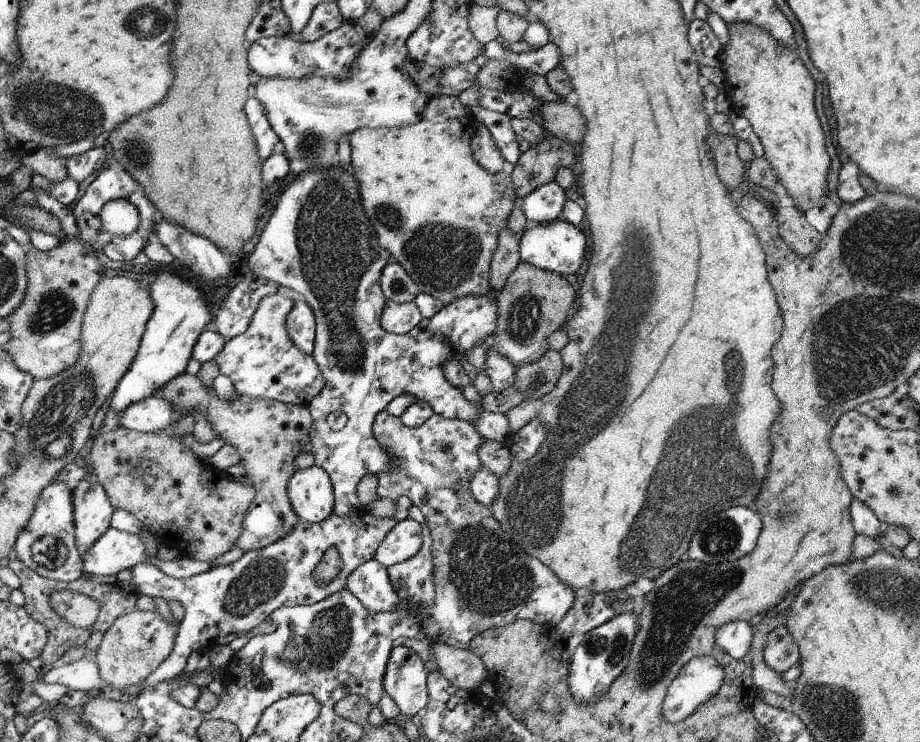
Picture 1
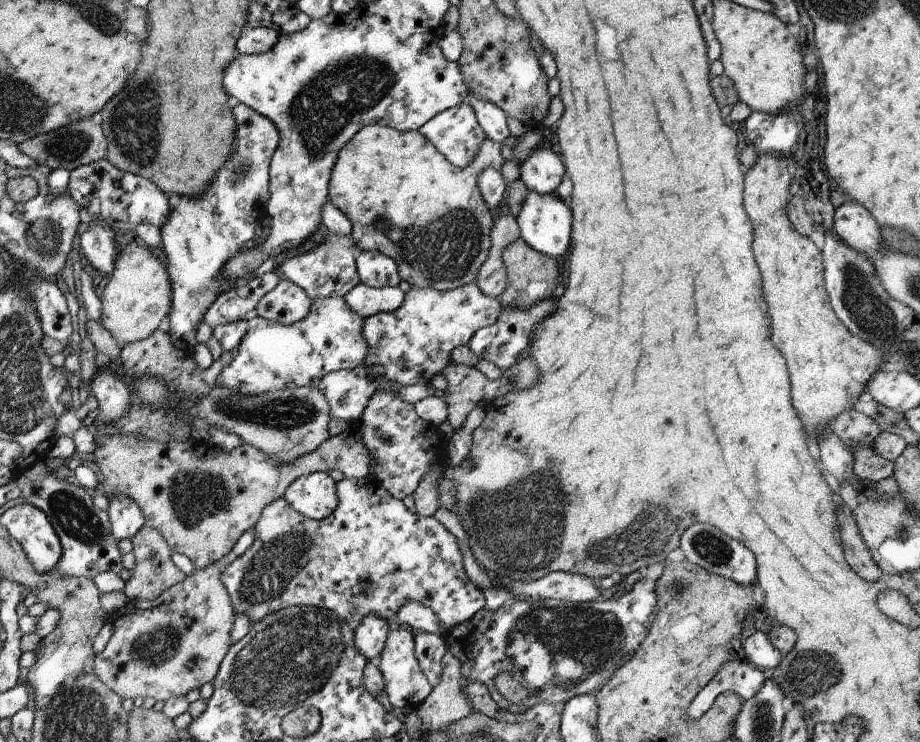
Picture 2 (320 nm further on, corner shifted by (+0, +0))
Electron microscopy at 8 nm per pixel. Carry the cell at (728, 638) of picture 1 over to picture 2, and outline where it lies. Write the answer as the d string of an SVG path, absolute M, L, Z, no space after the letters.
M762 631L754 632L741 646L740 651L744 659L761 670L778 667L783 658L783 654Z

